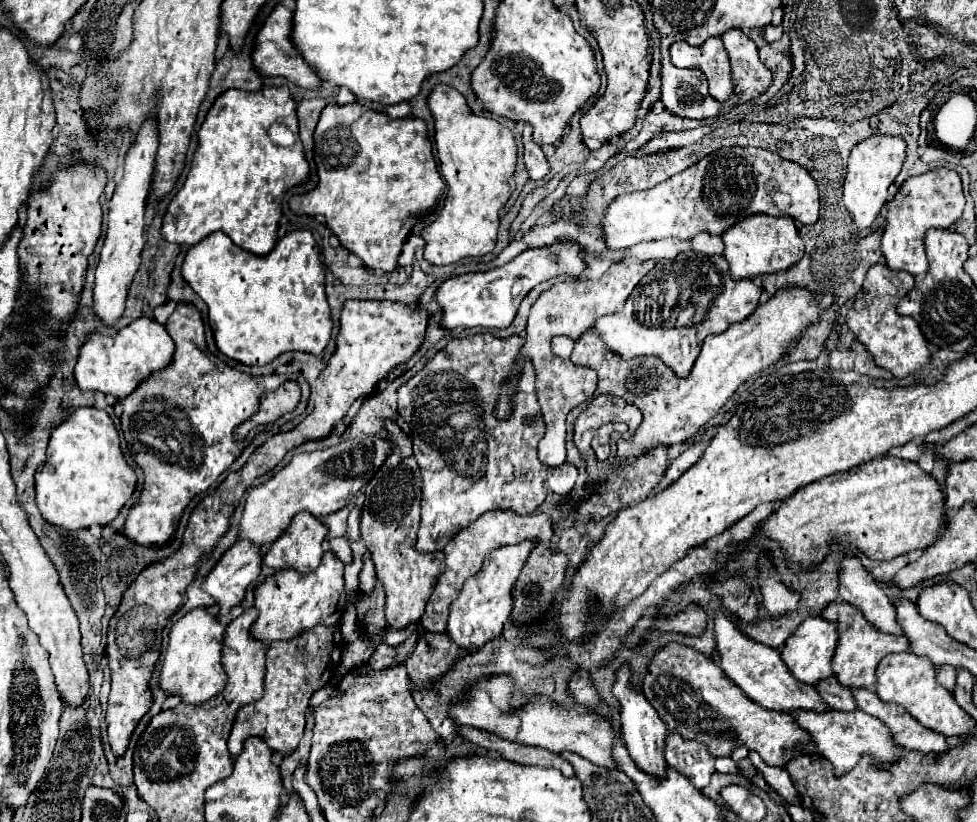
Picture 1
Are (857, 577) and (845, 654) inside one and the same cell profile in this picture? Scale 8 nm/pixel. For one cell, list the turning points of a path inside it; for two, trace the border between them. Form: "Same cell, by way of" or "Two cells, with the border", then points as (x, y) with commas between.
Two cells, with the border (839, 600), (860, 608), (863, 616), (881, 632), (903, 635)

